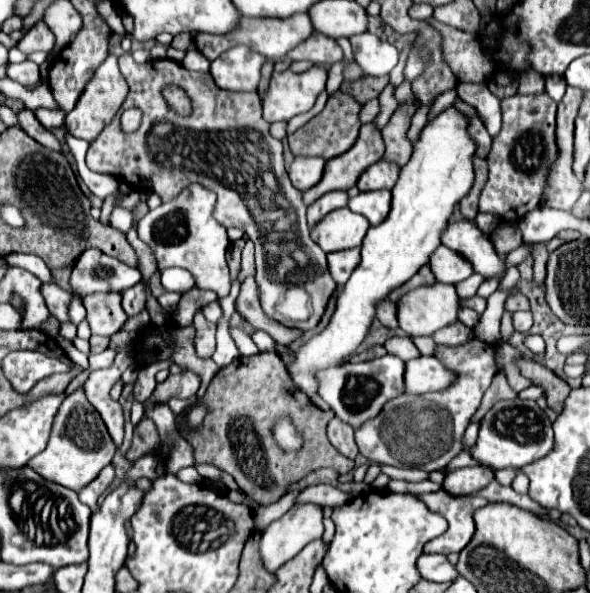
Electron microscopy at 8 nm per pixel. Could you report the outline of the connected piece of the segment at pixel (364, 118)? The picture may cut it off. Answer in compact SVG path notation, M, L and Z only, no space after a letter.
M370 99L370 101L364 105L364 109L360 111L360 121L362 121L362 123L370 123L378 113L380 113L380 101L378 101L378 99Z

